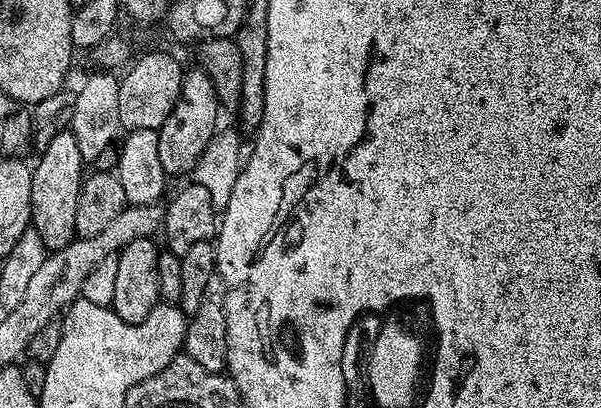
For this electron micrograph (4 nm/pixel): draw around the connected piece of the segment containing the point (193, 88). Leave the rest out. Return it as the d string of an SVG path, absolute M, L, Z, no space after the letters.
M199 68L189 69L182 80L178 100L170 116L166 116L166 124L160 126L158 134L159 159L168 176L174 176L174 174L188 176L193 173L199 157L202 156L202 152L206 150L207 144L217 132L216 117L221 114L221 105L216 98L210 76Z

